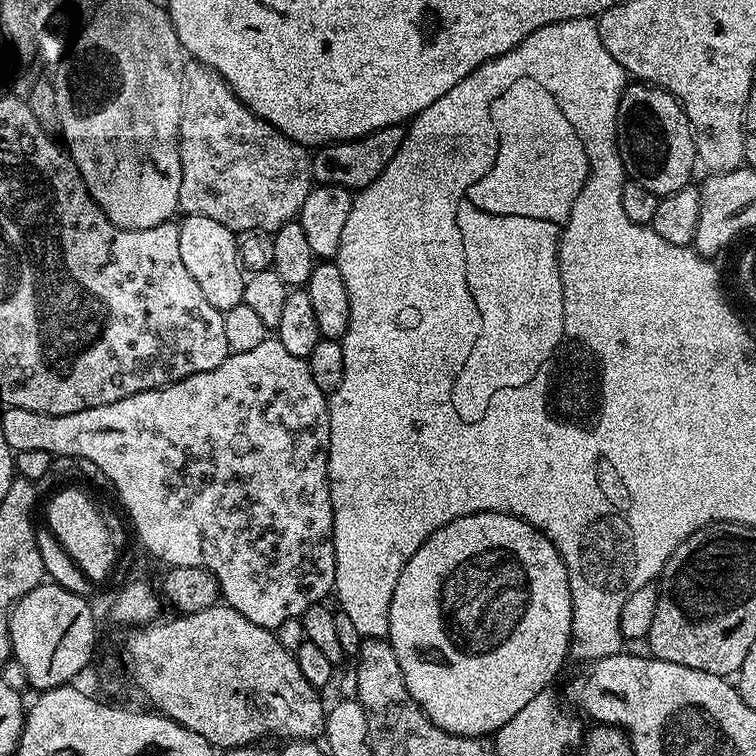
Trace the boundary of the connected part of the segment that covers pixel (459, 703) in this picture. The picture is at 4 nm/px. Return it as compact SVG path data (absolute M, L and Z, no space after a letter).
M479 512L469 516L459 516L442 526L406 562L402 574L398 574L398 586L394 586L394 598L390 598L390 626L386 637L398 658L398 666L402 666L402 678L406 678L406 690L418 702L418 706L442 730L459 736L491 737L530 698L542 694L549 687L548 683L560 672L564 659L569 659L572 643L572 599L570 598L570 582L566 574L566 566L558 554L558 550L540 529L524 523L517 516L505 512Z

